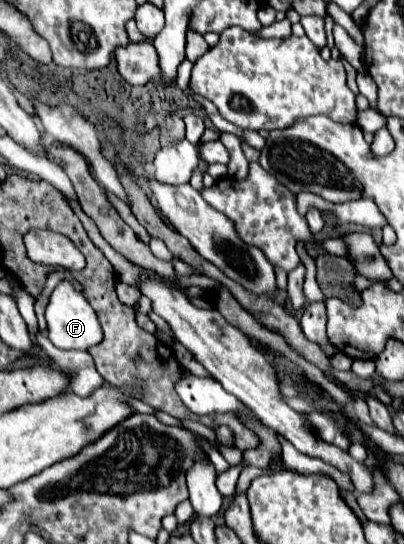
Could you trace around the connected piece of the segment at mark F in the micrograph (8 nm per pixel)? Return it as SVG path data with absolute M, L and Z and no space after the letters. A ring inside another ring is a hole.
M67 281L57 285L57 289L53 291L49 305L47 305L47 329L49 329L49 339L57 349L79 349L79 351L87 351L89 347L97 345L103 339L103 331L101 325L97 321L97 315L93 311L93 307L87 303L87 299L83 297L83 293L75 291L75 287Z

